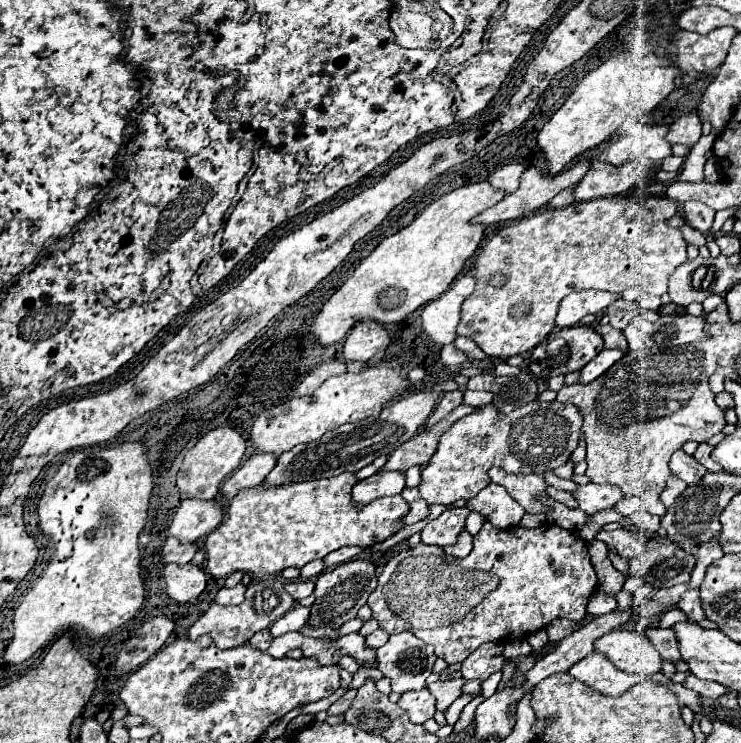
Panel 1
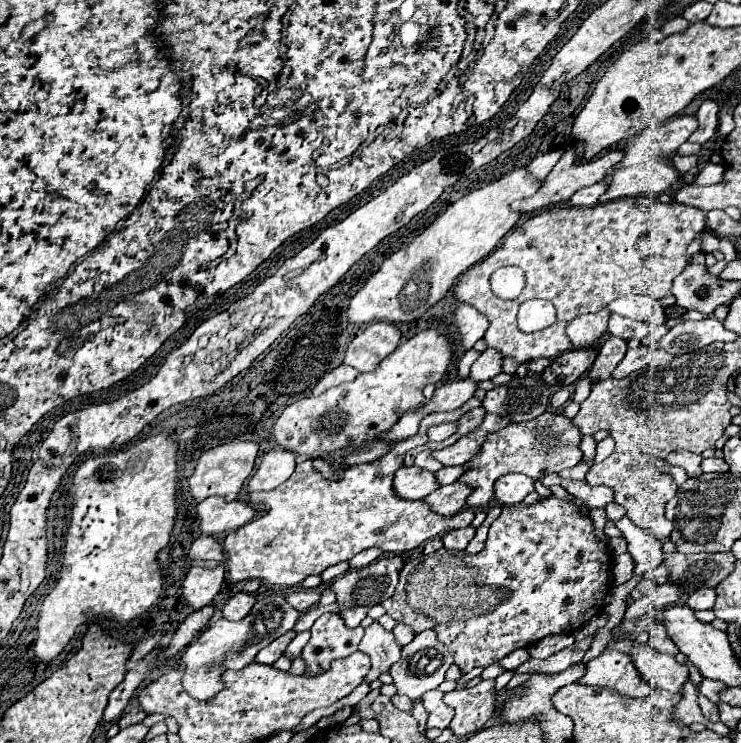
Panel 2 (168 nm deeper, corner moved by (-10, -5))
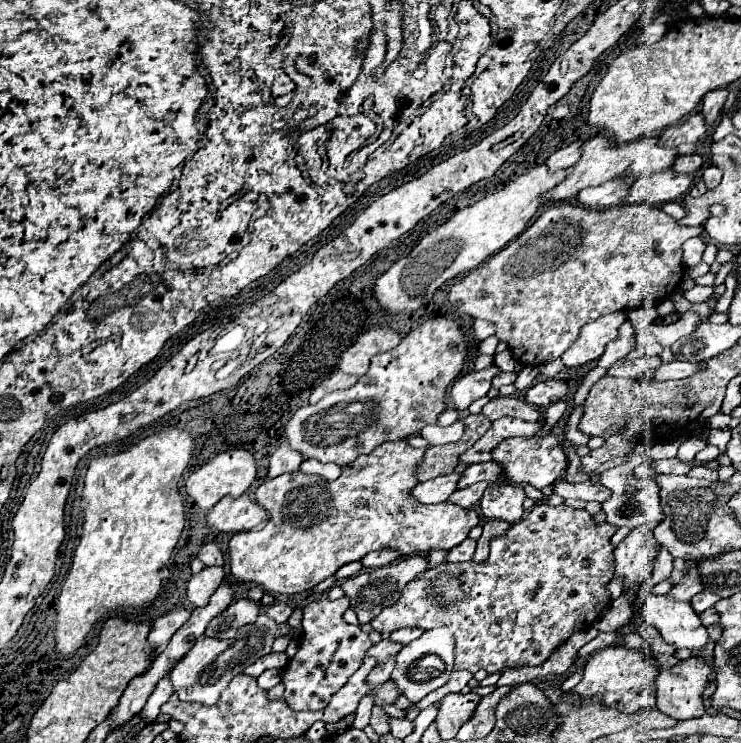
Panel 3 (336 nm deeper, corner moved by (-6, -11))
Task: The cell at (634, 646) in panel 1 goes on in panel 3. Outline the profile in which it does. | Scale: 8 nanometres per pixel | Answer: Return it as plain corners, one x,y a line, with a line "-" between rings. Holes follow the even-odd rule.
691,656
672,668
660,668
656,676
658,710
676,718
698,718
706,712
702,692
710,674
704,657

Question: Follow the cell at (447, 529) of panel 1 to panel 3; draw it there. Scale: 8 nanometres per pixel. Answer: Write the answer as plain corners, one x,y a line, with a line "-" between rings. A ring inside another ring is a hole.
466,538
462,544
454,546
452,550
448,550
448,562
466,562
466,560
472,560
472,554
474,554
474,548
476,548
476,542
472,538

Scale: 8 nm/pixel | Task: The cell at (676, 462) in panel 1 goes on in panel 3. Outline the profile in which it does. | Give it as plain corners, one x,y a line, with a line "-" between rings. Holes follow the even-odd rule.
678,458
656,460
656,462
652,462
652,468
662,474
688,474
690,472
690,464
684,464

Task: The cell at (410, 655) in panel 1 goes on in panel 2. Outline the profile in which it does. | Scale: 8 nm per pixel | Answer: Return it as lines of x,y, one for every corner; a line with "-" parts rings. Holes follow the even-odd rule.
424,630
416,634
416,638
402,648
400,660
390,668
390,676
394,678
394,686
398,694
408,696
410,700
420,700
424,692
434,690
444,682
444,674
450,666
452,666
452,654
436,638
434,630

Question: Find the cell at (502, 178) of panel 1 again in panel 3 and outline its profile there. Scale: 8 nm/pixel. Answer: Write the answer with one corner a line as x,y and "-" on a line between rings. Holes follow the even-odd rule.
574,142
570,146
564,146
560,150
556,150
548,160
546,160
546,166
548,166
548,172
558,172
558,170
566,170
570,166
574,166
580,158
580,144
582,142

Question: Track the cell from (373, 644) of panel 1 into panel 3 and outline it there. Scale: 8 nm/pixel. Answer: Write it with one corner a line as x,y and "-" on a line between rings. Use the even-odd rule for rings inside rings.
400,628
400,630
394,630
394,632
390,634
390,640
406,646
406,644
410,644
412,640
416,640
420,634
422,634
420,628
412,628
412,630
410,630
410,628

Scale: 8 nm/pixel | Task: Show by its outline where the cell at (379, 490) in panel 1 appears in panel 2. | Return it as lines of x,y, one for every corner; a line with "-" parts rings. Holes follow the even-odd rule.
402,466
394,476
394,490
400,498
406,500
422,500
426,498
426,494
432,494
438,486
440,482
432,472
426,472
416,466

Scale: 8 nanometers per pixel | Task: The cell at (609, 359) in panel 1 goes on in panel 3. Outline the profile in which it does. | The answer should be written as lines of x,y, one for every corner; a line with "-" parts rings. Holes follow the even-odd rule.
662,362
656,368
654,380
662,382
662,380
670,380
670,378
686,378
690,374
694,374
700,368
700,364
688,364
688,362

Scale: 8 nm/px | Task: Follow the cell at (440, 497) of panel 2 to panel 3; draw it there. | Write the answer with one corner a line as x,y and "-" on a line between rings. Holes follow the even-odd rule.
478,482
478,484
472,484
472,486
468,486
468,488
464,488
464,490
456,490
450,498
448,498
448,502
452,502
452,504
456,504
456,506
460,506
460,508
470,508
472,504
476,504
480,498
482,498
482,492
486,490
486,482

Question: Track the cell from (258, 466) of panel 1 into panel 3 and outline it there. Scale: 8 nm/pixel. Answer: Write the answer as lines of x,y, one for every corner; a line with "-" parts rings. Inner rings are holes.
282,444
272,456
270,456
270,464
268,464
268,480
284,474
284,472
296,472
298,466
302,462
300,452
294,452
290,446

